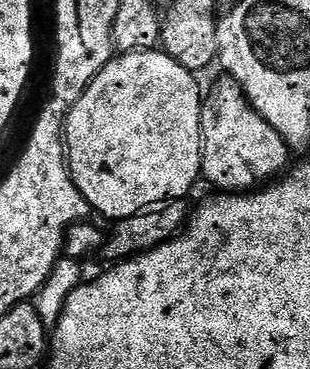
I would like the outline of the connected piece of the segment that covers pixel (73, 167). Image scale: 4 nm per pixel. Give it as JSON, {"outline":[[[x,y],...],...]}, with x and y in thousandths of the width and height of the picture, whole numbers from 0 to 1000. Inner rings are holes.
{"outline":[[[481,133],[477,138],[439,138],[435,144],[381,144],[358,154],[355,165],[335,184],[310,203],[310,214],[297,214],[297,225],[271,247],[271,257],[258,257],[258,268],[226,293],[226,306],[213,317],[213,347],[206,352],[206,379],[213,388],[213,434],[226,450],[226,472],[245,496],[245,507],[271,528],[271,539],[284,539],[294,569],[306,580],[332,577],[335,585],[355,588],[352,593],[390,593],[397,588],[423,588],[468,566],[494,566],[519,558],[529,545],[568,545],[603,531],[600,520],[623,507],[626,499],[642,499],[645,472],[652,466],[652,358],[645,355],[645,322],[652,320],[652,268],[658,260],[655,233],[639,233],[642,211],[623,198],[610,198],[594,182],[581,182],[581,171],[568,171],[568,160],[555,160],[545,149],[510,133]]]}

